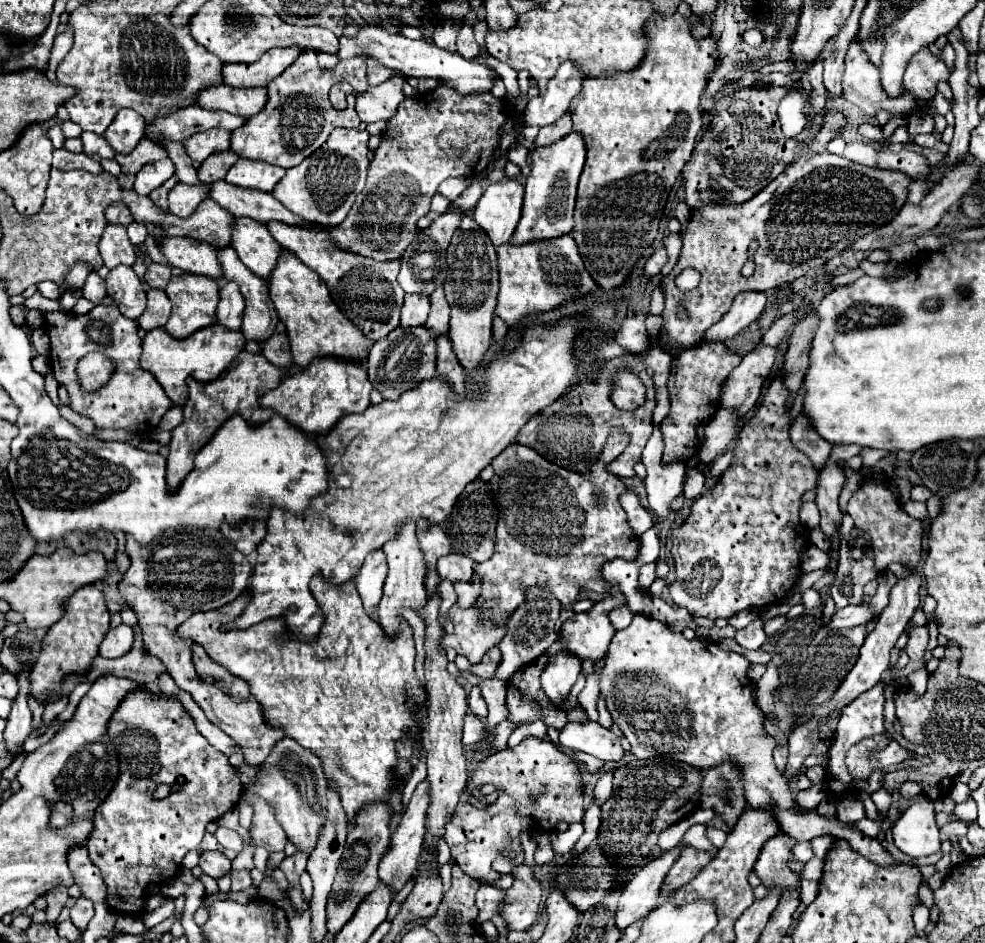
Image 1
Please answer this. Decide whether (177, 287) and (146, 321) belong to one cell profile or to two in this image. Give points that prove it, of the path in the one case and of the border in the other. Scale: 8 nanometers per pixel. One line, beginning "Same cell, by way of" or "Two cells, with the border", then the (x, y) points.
Two cells, with the border (164, 327), (166, 325), (166, 322), (169, 320), (172, 309), (172, 303), (170, 302), (170, 299), (168, 298), (165, 289)

